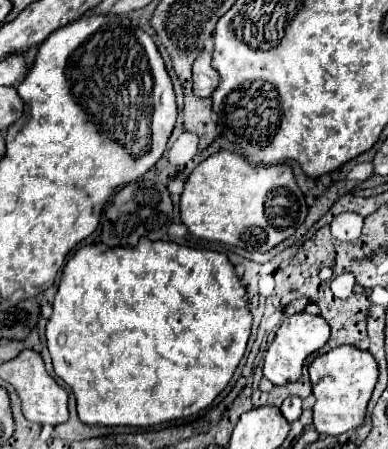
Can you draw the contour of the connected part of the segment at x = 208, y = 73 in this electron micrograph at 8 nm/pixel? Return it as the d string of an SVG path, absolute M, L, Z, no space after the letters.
M202 53L196 61L194 61L194 75L192 75L192 85L194 85L194 95L196 97L210 97L214 93L214 89L218 87L218 73L212 69L210 65L210 53Z

